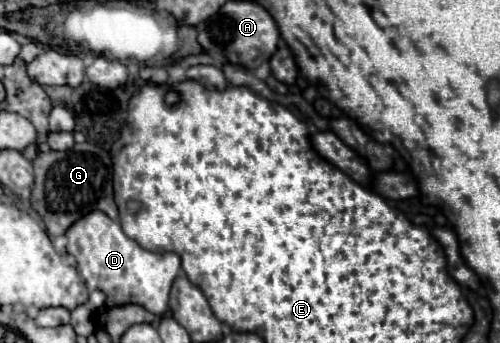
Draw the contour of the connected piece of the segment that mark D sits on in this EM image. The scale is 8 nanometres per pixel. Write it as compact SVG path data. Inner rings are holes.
M93 210L79 218L67 228L65 236L67 252L77 258L77 268L85 284L91 290L97 288L105 294L105 310L125 304L137 304L155 316L163 316L167 312L169 290L181 270L181 260L177 254L159 254L141 248L135 240L125 236L119 222L111 220L101 210Z

